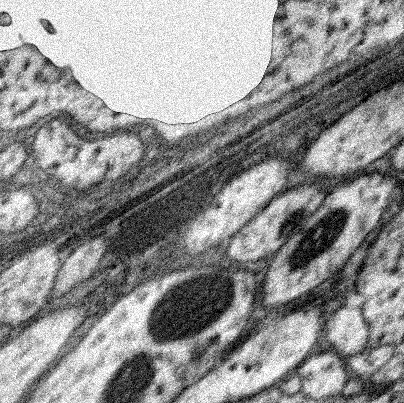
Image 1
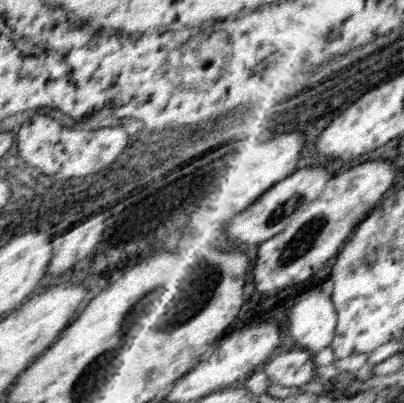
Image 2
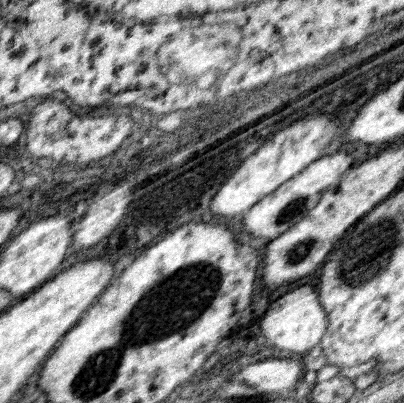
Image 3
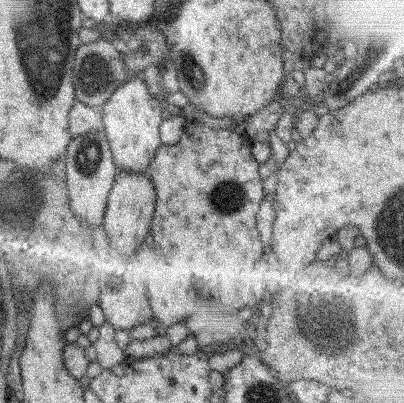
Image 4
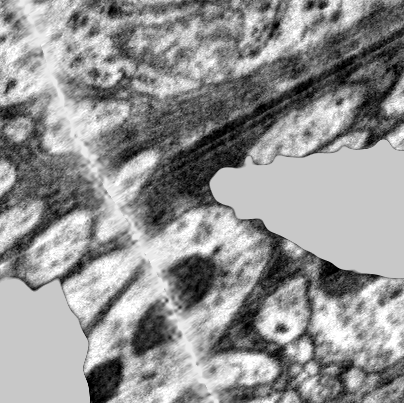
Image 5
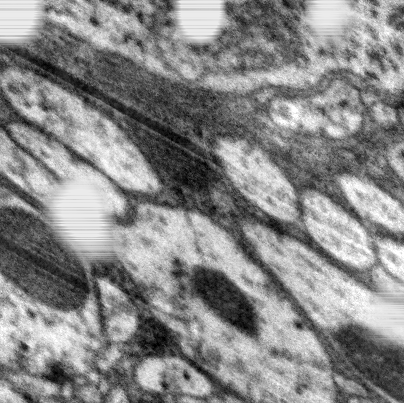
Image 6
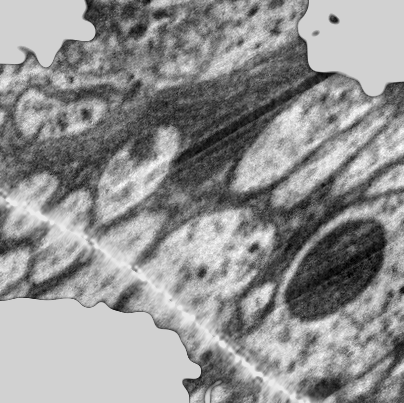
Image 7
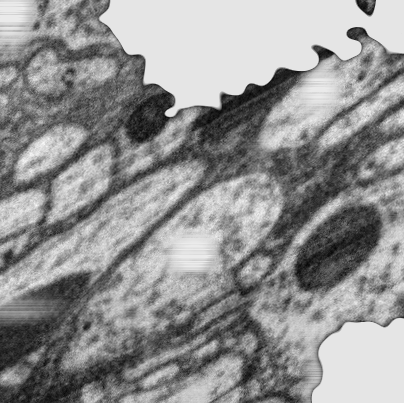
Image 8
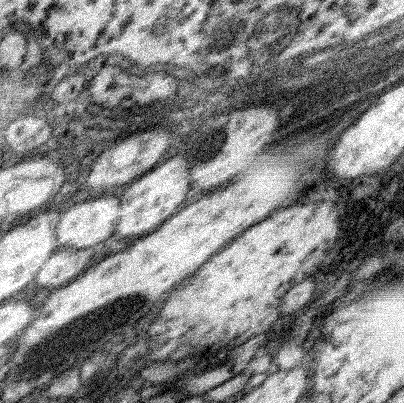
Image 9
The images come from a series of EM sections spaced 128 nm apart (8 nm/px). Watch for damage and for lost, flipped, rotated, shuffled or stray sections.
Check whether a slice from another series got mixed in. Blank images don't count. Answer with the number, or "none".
4

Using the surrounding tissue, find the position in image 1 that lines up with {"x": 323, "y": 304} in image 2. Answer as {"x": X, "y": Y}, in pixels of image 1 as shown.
{"x": 344, "y": 304}

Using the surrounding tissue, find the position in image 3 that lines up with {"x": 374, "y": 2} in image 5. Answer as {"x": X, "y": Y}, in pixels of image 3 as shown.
{"x": 378, "y": 9}

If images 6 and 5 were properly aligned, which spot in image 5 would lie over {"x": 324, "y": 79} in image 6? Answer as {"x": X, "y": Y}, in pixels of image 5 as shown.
{"x": 73, "y": 73}

